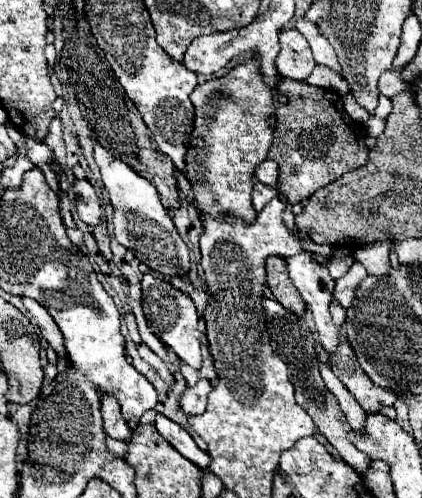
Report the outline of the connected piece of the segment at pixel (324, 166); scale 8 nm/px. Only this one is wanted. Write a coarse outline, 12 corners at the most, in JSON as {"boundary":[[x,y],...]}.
{"boundary":[[280,80],[268,158],[304,202],[366,164],[336,92]]}

